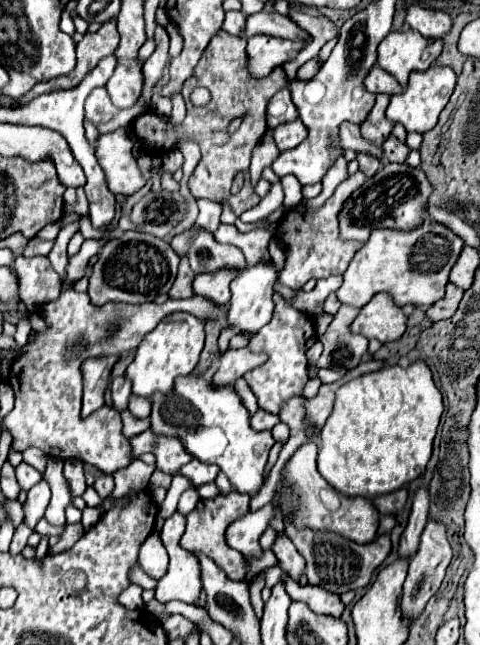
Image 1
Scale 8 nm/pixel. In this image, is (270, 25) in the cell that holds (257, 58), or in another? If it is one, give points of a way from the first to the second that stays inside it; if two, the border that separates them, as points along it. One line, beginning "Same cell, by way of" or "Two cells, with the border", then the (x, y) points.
Two cells, with the border (247, 38), (255, 38), (258, 35), (269, 35), (272, 37), (279, 37), (280, 39), (286, 40), (299, 40), (302, 38)

